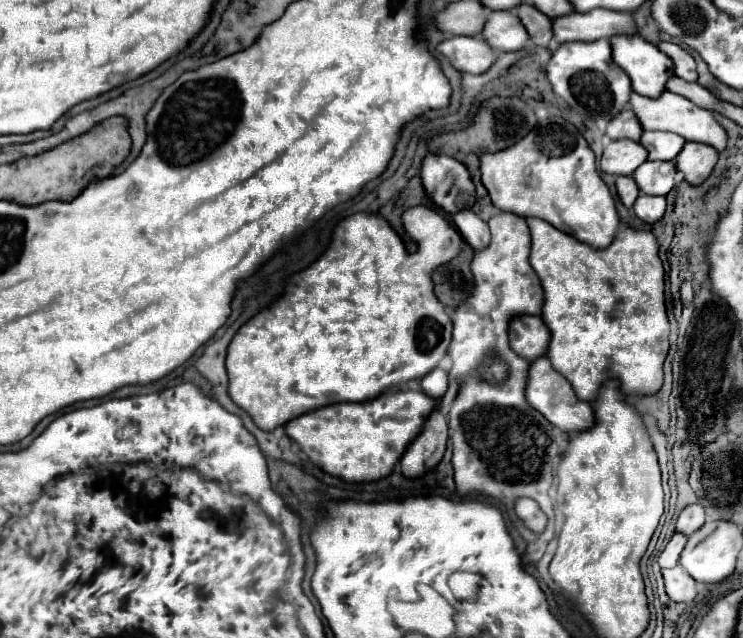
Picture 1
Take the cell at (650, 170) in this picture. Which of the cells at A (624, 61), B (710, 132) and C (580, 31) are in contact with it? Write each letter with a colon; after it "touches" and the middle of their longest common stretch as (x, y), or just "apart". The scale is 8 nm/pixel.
A: apart
B: apart
C: apart

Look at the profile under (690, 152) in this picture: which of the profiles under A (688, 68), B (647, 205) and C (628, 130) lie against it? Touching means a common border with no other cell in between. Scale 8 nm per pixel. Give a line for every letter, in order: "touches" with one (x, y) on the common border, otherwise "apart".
A: apart
B: apart
C: apart

